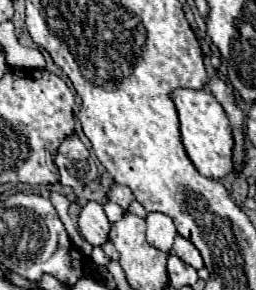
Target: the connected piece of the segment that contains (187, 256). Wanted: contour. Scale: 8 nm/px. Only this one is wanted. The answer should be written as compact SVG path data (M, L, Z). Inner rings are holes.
M175 236L175 244L173 244L173 250L175 250L175 254L183 260L183 262L187 262L189 266L193 266L195 270L199 270L199 268L203 268L203 258L201 258L201 254L199 254L199 250L187 240L187 238L183 238L183 236Z

